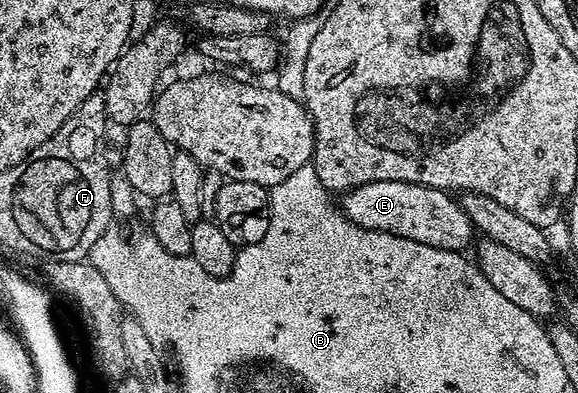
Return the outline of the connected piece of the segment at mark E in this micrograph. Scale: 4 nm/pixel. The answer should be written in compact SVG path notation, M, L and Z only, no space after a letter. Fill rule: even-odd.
M370 182L343 193L342 212L352 223L368 232L389 232L426 246L460 252L468 243L468 247L473 243L474 229L459 199L451 200L448 196L451 195L445 189L410 182Z

